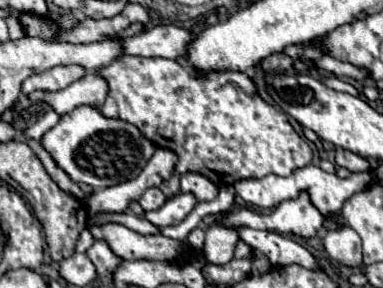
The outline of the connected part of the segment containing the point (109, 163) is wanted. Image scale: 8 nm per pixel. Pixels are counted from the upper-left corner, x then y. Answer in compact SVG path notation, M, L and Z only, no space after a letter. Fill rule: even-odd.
M79 105L79 109L61 115L61 121L53 129L49 129L41 141L43 147L53 155L57 165L75 181L85 179L85 171L81 171L79 167L85 163L105 163L105 167L99 167L95 171L99 179L121 179L121 183L135 179L155 153L155 143L143 137L143 133L135 125L123 119L103 117L103 113L91 105Z

